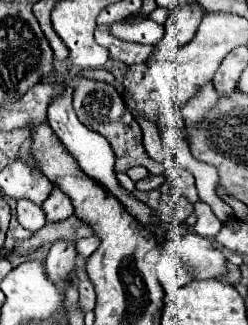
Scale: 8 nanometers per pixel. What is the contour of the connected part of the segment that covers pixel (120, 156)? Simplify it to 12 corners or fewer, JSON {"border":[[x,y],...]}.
{"border":[[81,78],[77,118],[115,150],[115,172],[163,174],[115,86]]}

